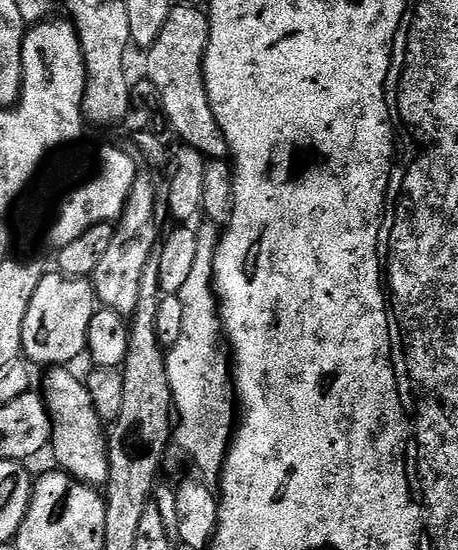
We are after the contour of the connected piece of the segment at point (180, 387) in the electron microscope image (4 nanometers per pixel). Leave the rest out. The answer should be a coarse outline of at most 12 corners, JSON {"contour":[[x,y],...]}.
{"contour":[[221,225],[197,228],[165,355],[174,443],[218,477],[237,397],[213,287]]}

